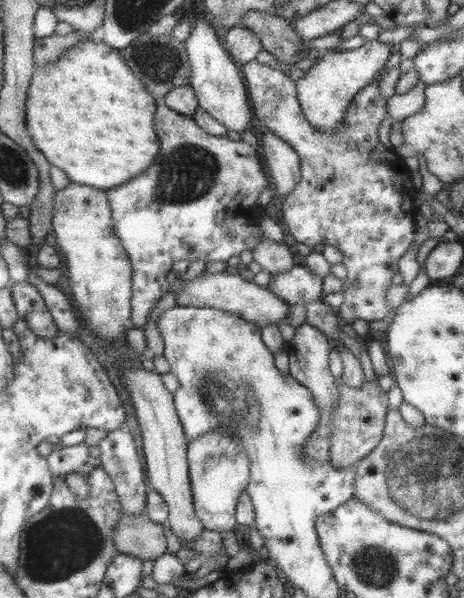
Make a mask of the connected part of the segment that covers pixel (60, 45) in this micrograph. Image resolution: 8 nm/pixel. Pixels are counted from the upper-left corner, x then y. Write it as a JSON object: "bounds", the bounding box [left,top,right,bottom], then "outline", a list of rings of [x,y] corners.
{"bounds":[35,30,90,69],"outline":[[[73,30],[71,33],[62,36],[53,34],[45,38],[37,38],[35,42],[36,69],[53,63],[59,55],[63,55],[77,41],[83,41],[88,37],[90,37],[90,34]]]}

